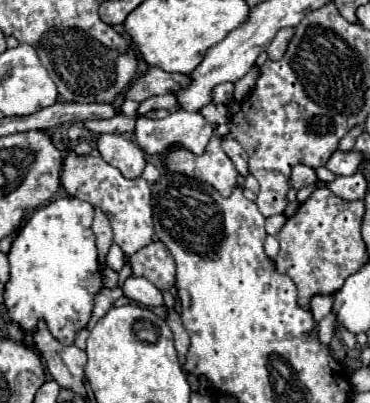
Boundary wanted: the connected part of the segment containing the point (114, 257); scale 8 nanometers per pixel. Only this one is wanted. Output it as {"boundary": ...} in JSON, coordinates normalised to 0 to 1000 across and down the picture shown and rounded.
{"boundary":[[[305,603],[305,613],[295,618],[295,633],[289,633],[289,663],[322,677],[332,658],[338,658],[338,633],[332,633],[332,623]]]}

